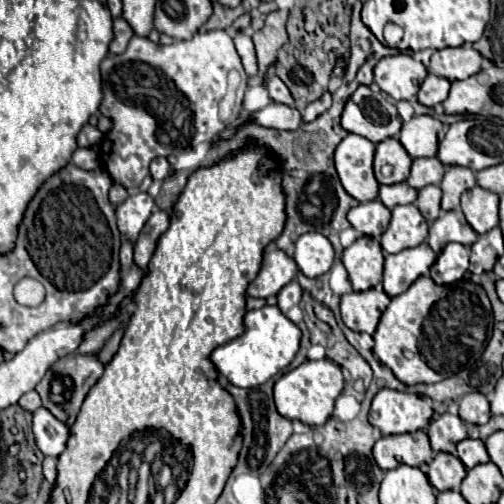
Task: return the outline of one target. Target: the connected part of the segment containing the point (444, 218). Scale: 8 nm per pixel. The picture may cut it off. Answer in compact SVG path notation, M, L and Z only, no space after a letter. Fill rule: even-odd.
M451 210L451 212L441 212L441 216L429 226L429 246L433 248L435 254L439 254L445 244L449 242L459 242L463 246L471 246L477 240L477 232L469 228L469 222L465 220L461 210Z

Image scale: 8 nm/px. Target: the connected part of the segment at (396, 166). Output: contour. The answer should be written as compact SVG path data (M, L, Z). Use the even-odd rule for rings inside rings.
M387 138L377 144L377 148L375 148L375 176L377 176L379 184L405 182L409 176L409 168L411 168L411 158L397 138ZM383 164L393 166L393 174L389 178L383 178L379 172Z

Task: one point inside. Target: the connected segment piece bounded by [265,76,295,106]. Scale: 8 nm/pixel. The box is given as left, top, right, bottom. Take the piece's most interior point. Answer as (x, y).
(277, 90)

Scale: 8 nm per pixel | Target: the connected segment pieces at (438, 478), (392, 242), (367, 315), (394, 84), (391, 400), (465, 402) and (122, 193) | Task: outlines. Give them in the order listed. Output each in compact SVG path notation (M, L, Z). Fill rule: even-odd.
M439 452L429 464L427 478L437 490L459 490L465 478L465 466L453 454Z
M415 204L395 206L391 210L391 222L381 236L381 246L389 254L397 254L405 248L419 246L427 238L427 222Z
M381 286L369 288L365 292L349 292L341 296L341 318L347 328L373 334L387 304L389 296Z
M407 54L385 56L375 66L375 82L393 100L411 100L417 96L425 76L425 66Z
M383 388L373 398L369 422L379 428L381 434L415 432L429 424L433 416L432 404L427 396Z
M479 392L465 394L459 402L459 416L463 422L469 422L469 424L485 424L491 418L487 398Z
M113 184L111 190L109 190L109 202L111 202L113 206L121 204L127 196L129 196L129 194L127 194L127 190L125 190L121 184Z

